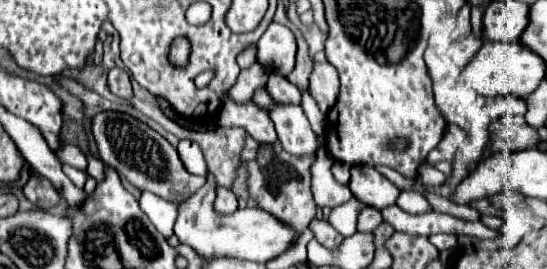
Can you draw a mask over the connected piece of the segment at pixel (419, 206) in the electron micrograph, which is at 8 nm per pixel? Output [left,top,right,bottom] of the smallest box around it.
[396,191,432,213]

